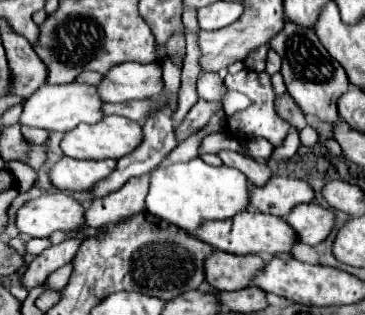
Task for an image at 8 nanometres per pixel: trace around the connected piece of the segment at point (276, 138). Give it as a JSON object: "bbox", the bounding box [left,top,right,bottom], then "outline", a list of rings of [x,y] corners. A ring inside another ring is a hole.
{"bbox":[225,70,289,148],"outline":[[[241,70],[239,74],[227,74],[225,86],[231,90],[237,90],[245,94],[251,100],[251,106],[235,112],[233,116],[227,116],[227,132],[235,138],[265,138],[269,140],[275,148],[279,148],[289,132],[289,122],[283,122],[283,118],[277,114],[273,100],[275,100],[275,90],[271,86],[271,76],[265,72],[251,72],[251,70]]]}

